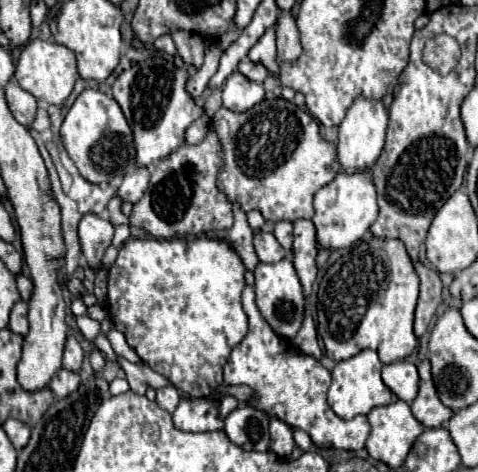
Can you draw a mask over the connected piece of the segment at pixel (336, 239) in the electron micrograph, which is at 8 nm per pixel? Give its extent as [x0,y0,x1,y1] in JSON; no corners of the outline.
[312,173,378,251]

